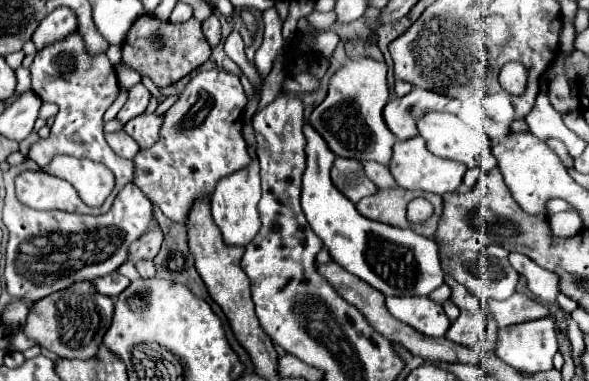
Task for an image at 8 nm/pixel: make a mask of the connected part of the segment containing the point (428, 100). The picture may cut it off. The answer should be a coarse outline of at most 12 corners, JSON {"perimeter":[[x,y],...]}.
{"perimeter":[[413,87],[385,105],[395,139],[417,135],[427,111],[453,113],[453,97]]}

